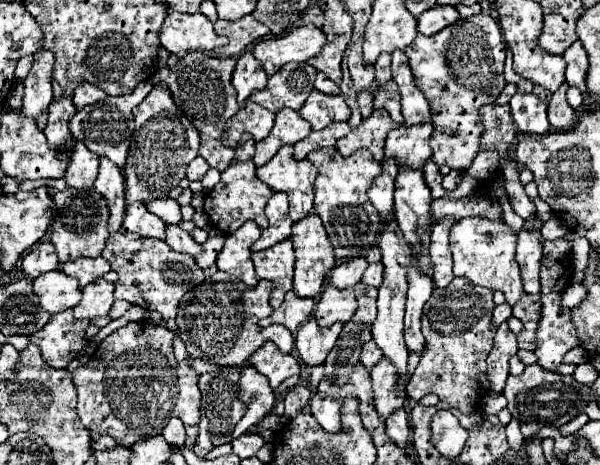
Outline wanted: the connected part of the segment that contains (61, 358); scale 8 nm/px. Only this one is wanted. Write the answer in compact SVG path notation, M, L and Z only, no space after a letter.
M65 310L61 314L55 314L49 324L41 332L37 332L29 342L37 344L41 348L43 360L51 368L67 368L71 360L75 360L81 352L81 348L89 342L85 338L89 322L77 320L73 316L73 310Z

